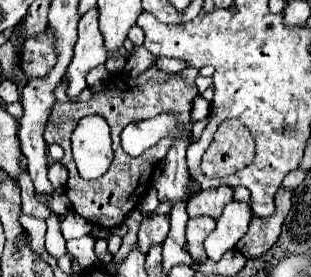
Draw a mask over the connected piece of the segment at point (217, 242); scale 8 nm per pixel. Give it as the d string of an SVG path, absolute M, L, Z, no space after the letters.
M232 200L224 206L222 216L216 220L216 228L206 236L204 250L210 260L220 260L226 250L232 250L236 242L246 234L252 220L252 210L246 202Z

